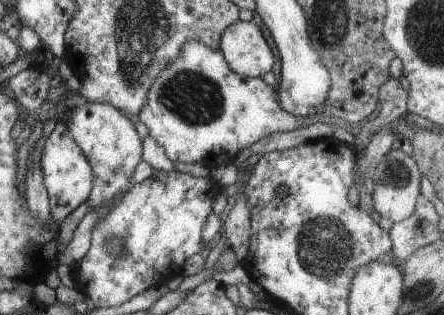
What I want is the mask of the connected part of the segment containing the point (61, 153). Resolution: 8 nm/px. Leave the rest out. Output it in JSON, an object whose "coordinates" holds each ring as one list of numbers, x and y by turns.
{"coordinates":[[59,120,55,129,45,140,40,160,40,168,43,172,43,182,47,187,52,220,61,226,63,220,87,201,94,184,93,169,79,145,69,134,69,129,64,120]]}

